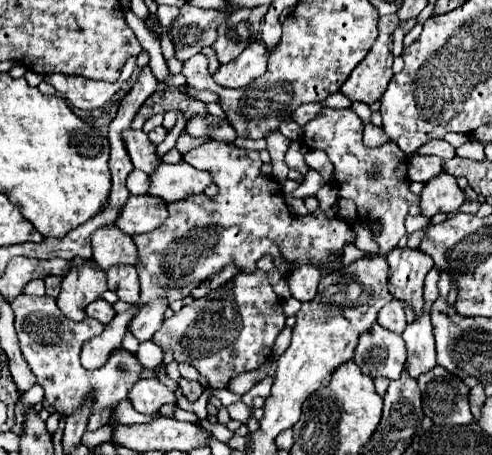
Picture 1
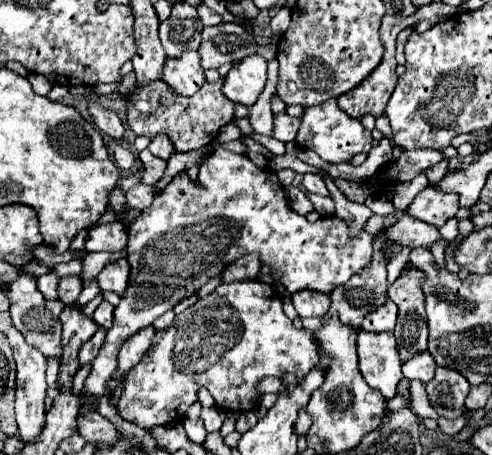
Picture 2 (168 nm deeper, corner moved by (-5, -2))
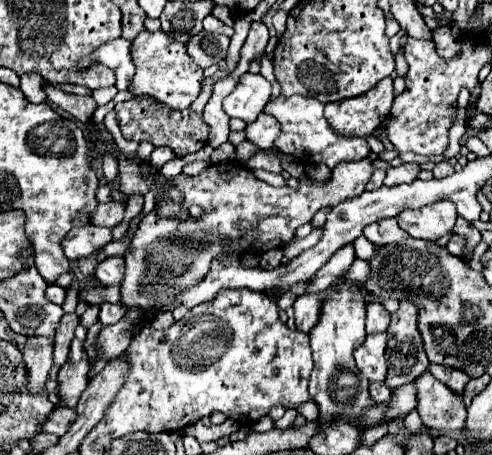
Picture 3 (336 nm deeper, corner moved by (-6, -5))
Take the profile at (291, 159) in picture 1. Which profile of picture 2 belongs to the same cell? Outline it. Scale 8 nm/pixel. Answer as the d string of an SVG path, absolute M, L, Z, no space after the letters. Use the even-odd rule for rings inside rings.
M305 173L303 177L303 185L307 191L311 193L317 193L317 195L323 195L323 197L329 197L329 191L323 183L323 177L321 175L313 175L313 173Z

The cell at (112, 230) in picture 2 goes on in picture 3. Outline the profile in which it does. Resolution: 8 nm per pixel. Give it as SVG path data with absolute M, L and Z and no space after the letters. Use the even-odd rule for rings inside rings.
M84 226L70 230L62 242L62 248L68 260L78 260L82 256L100 252L108 242L112 242L112 230L100 226Z

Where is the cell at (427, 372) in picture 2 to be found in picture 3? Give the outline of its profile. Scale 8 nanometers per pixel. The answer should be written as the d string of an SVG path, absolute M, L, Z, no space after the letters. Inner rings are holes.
M424 372L424 376L420 376L420 380L414 380L412 384L416 384L416 410L420 412L426 426L442 432L464 430L466 406L462 398L452 394L430 372Z

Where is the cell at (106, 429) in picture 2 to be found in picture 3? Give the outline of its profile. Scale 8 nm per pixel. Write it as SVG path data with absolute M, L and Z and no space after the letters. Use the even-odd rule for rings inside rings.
M54 408L50 412L46 424L42 426L42 432L64 436L64 432L68 432L68 428L74 424L74 420L76 420L76 410L72 410L72 408Z

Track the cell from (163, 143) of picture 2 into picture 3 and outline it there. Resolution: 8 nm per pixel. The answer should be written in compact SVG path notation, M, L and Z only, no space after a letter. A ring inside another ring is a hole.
M158 146L158 148L154 148L154 152L152 152L152 156L150 156L150 164L152 164L152 168L158 172L168 160L174 160L174 158L176 158L176 154L174 154L170 148Z

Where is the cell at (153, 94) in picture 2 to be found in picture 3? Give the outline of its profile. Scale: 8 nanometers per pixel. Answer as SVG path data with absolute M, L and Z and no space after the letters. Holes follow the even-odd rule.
M218 70L212 78L206 78L204 84L202 84L200 96L186 110L170 110L164 104L160 104L152 98L144 98L144 96L140 96L140 98L134 96L132 100L128 100L124 104L116 104L116 108L114 108L116 110L116 120L118 120L118 126L124 134L124 138L134 140L134 142L152 142L154 146L170 146L178 158L182 158L190 152L198 152L208 142L208 130L210 130L210 126L202 118L204 106L206 106L208 98L212 96L214 82L218 78L226 78L226 76L228 76L226 70Z

